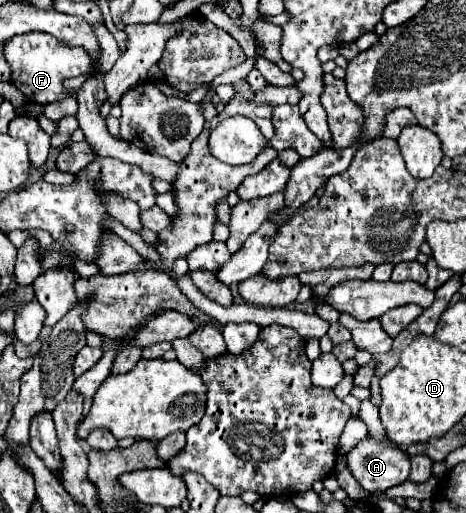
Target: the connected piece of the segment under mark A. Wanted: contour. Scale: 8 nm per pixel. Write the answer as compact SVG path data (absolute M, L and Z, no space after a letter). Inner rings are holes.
M366 438L360 444L356 444L350 454L348 454L348 468L352 472L352 476L358 480L358 484L368 492L386 492L386 488L398 486L404 480L408 480L408 472L410 472L410 462L408 462L408 454L404 450L396 450L392 446L384 446L378 440Z

